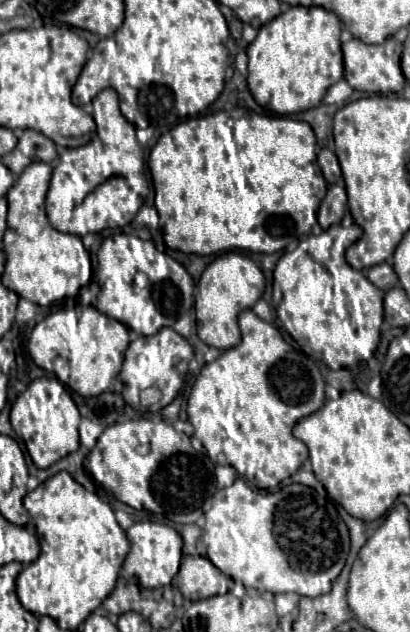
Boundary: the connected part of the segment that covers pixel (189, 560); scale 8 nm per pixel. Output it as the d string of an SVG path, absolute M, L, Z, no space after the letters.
M201 555L183 557L175 581L181 595L189 601L223 595L231 587L231 579L225 577L207 557Z

